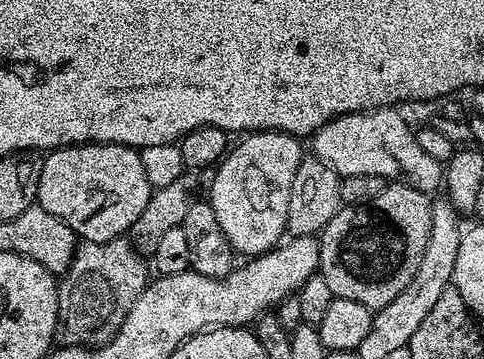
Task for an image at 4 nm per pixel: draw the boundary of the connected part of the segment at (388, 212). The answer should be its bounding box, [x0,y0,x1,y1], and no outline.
[318,184,432,311]

